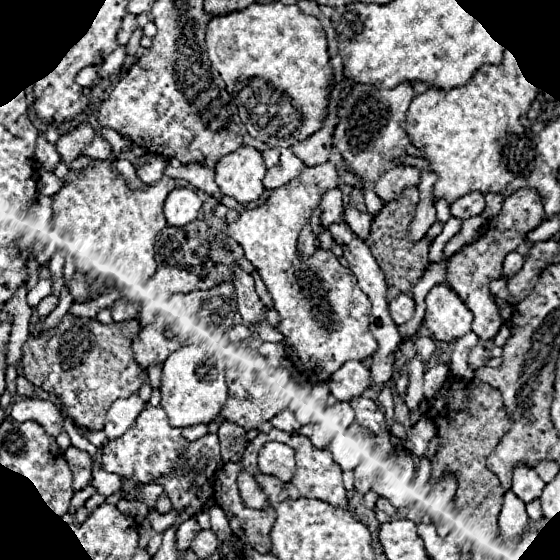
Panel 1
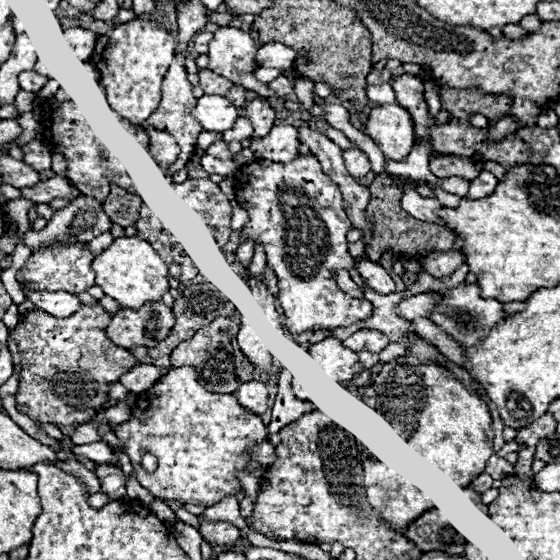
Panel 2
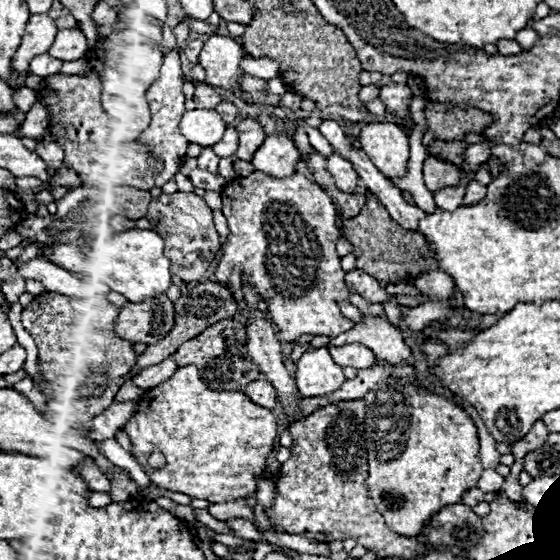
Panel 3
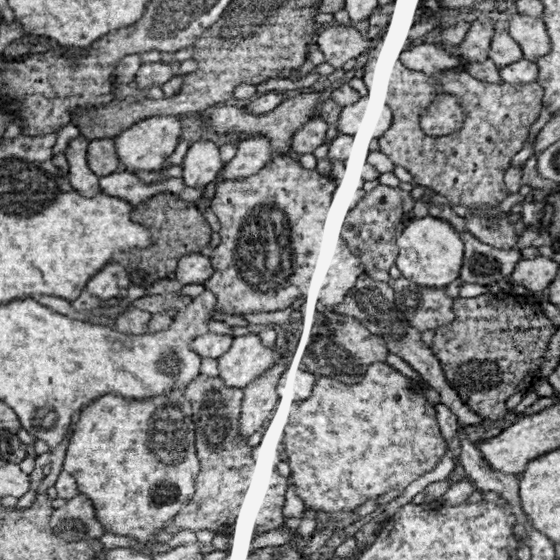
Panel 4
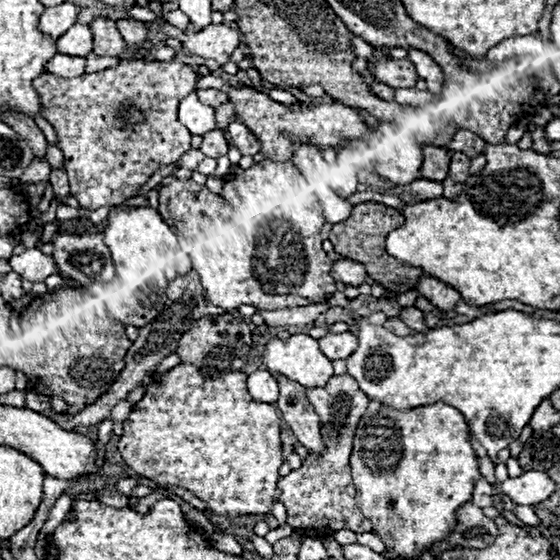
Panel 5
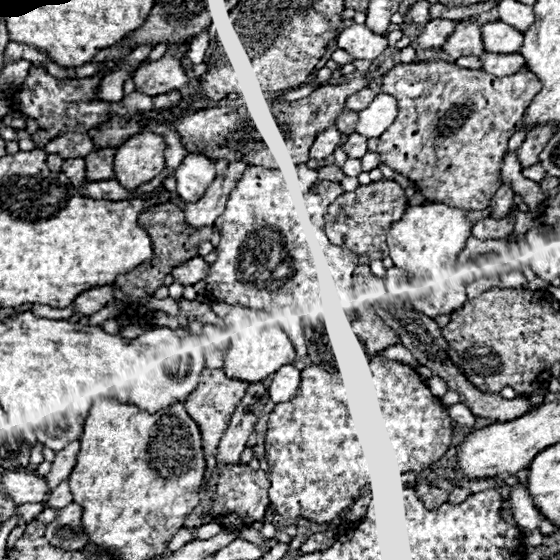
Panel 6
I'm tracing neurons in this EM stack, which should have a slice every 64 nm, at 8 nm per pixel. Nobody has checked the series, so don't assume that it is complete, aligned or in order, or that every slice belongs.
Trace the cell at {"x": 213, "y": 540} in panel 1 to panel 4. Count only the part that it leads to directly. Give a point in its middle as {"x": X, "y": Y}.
{"x": 514, "y": 178}

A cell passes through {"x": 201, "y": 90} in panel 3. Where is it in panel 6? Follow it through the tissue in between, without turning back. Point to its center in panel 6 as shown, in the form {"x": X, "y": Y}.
{"x": 360, "y": 100}

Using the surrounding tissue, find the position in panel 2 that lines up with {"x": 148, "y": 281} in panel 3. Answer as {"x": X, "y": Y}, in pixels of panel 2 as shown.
{"x": 140, "y": 282}

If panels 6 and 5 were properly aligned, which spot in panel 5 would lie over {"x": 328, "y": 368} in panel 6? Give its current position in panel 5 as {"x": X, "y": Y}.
{"x": 220, "y": 370}

